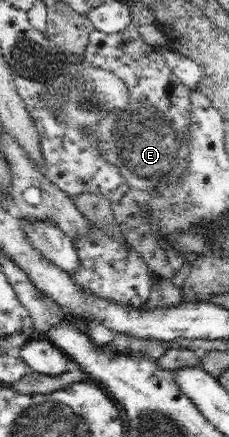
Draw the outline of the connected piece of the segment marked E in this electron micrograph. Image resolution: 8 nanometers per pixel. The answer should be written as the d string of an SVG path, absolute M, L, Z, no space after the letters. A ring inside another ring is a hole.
M129 23L123 30L107 34L93 29L89 35L84 53L79 61L89 66L98 66L103 70L110 70L128 90L128 103L123 111L115 109L105 118L97 121L86 132L92 144L96 144L100 155L119 167L119 174L130 190L141 190L147 196L156 196L155 190L161 186L171 186L181 180L183 172L187 170L189 158L189 124L191 124L191 91L173 74L171 68L161 53L161 45L153 46L143 40L138 31L138 24Z

